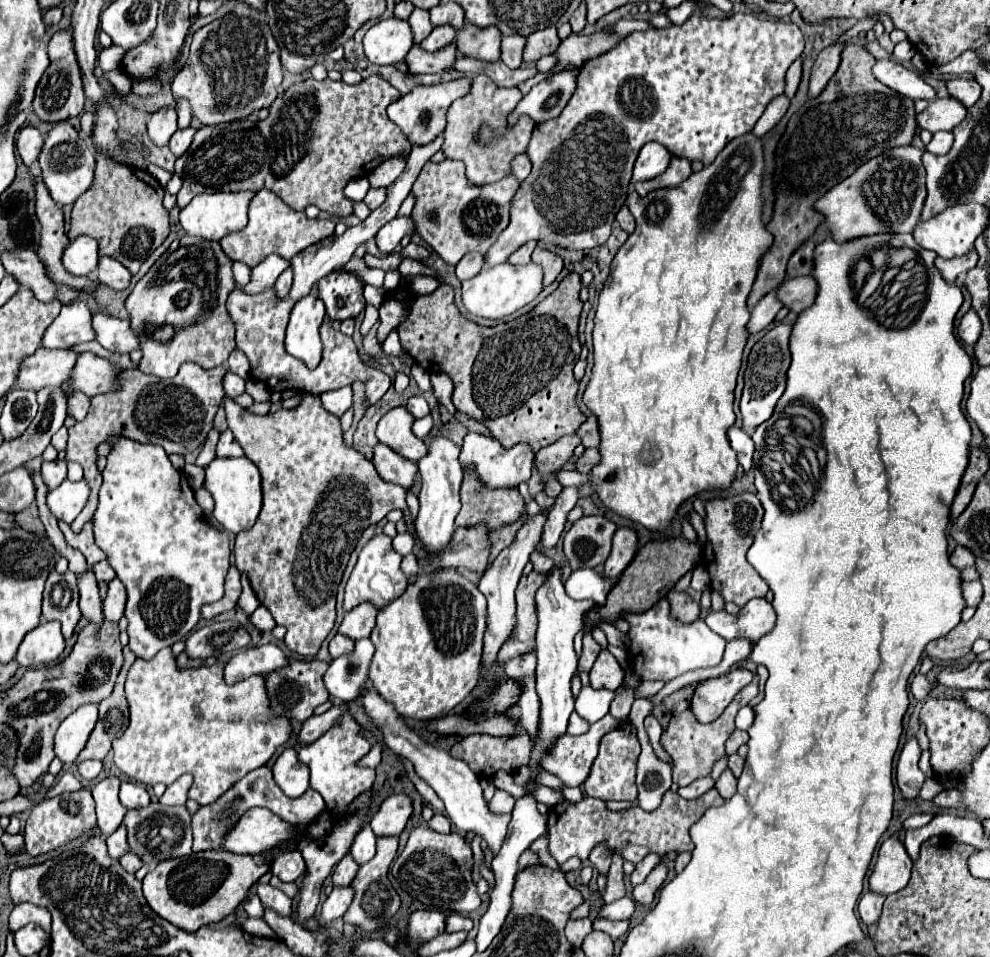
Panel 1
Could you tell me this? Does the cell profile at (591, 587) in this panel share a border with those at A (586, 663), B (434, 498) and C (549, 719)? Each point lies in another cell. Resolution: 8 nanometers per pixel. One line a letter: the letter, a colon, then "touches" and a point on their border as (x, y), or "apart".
A: apart
B: apart
C: touches (578, 599)

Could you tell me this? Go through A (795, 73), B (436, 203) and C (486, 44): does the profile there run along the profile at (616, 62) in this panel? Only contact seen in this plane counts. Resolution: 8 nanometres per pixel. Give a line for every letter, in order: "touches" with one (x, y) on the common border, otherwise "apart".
A: touches (786, 71)
B: touches (509, 219)
C: apart

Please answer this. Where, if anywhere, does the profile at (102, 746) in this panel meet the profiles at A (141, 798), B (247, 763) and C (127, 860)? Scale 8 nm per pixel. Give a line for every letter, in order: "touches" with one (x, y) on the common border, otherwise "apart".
A: apart
B: touches (127, 703)
C: apart

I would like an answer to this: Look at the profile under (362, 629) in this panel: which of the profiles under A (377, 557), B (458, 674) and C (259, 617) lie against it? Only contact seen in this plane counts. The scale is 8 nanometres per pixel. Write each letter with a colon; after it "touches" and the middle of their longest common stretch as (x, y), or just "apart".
A: touches (362, 603)
B: touches (375, 622)
C: apart

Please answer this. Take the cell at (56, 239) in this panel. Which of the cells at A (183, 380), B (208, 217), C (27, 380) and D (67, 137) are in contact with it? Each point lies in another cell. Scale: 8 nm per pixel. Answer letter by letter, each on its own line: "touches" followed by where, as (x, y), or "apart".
A: apart
B: apart
C: apart
D: touches (49, 191)

